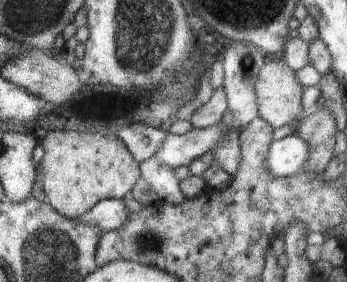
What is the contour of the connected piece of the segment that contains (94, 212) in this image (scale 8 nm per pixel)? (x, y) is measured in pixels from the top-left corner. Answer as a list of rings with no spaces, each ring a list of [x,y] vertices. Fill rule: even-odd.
[[[108,198],[97,203],[96,207],[90,209],[90,213],[82,215],[80,221],[86,225],[100,227],[102,232],[118,229],[128,219],[128,207],[124,205],[123,199]]]

